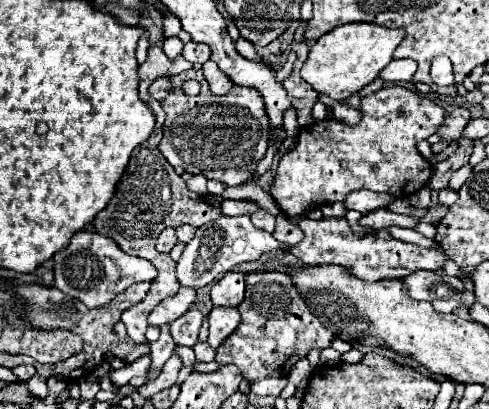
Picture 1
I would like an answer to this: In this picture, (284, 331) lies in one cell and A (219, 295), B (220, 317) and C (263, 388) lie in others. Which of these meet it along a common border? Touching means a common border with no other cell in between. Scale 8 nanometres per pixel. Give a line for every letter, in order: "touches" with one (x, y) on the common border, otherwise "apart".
A: touches (244, 291)
B: touches (235, 328)
C: touches (268, 376)

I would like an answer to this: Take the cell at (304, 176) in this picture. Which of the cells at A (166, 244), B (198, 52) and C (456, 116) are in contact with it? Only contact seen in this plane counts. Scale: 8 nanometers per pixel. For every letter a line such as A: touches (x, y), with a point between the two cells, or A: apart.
A: apart
B: apart
C: touches (441, 125)

